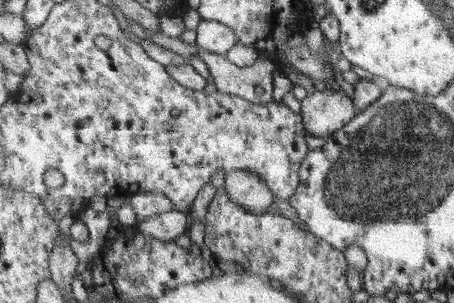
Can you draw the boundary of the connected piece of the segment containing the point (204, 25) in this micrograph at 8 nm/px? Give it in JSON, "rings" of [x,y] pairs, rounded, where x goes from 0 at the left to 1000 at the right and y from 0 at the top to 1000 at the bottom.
{"rings":[[[443,63],[432,96],[432,142],[452,168],[496,182],[504,175],[526,139],[522,109],[509,89],[482,76]]]}

